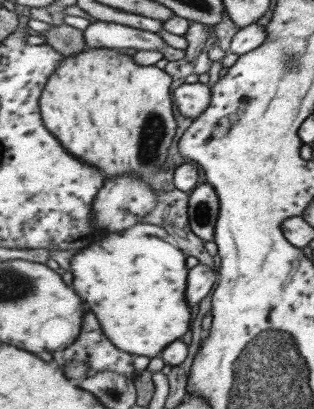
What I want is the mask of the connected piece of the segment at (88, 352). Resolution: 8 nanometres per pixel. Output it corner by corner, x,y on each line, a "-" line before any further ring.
85,311
79,339
73,345
69,345
67,349
53,353
53,359
55,359
57,365
63,365
63,363
67,363
71,359
87,361
87,376
91,376
95,372
109,370
134,377
137,372
131,364
132,357
133,355
130,353
117,351
103,337
103,333
99,329
99,323
95,321
95,317
89,311

